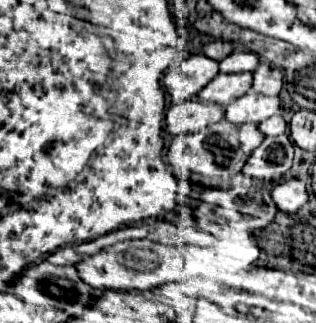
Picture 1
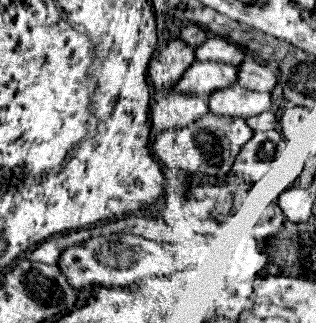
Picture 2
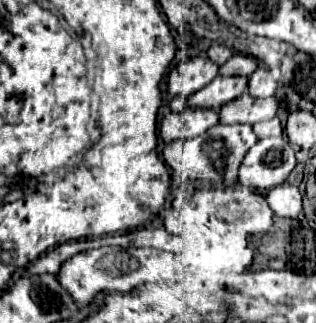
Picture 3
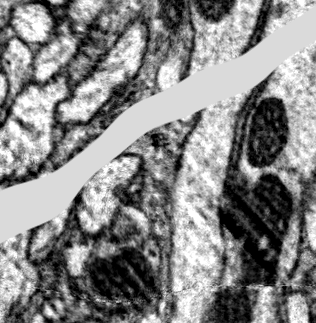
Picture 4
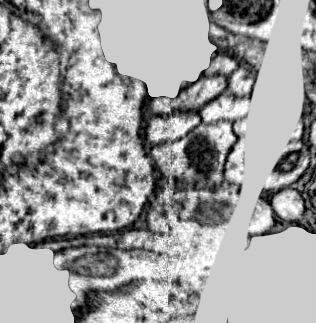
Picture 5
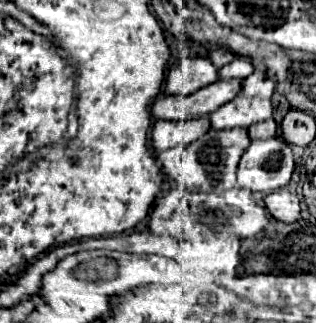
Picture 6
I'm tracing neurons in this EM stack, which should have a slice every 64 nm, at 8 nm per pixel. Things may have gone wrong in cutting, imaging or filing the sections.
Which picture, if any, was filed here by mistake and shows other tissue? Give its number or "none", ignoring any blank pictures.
4

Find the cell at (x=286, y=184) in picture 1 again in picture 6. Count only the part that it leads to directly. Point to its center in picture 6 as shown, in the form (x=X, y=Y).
(x=285, y=206)

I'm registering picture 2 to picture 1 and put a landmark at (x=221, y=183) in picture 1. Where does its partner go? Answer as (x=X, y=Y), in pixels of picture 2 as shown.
(x=215, y=179)

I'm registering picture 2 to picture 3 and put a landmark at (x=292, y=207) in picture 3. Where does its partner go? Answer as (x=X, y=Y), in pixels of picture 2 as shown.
(x=301, y=213)

